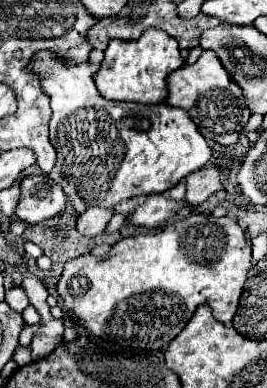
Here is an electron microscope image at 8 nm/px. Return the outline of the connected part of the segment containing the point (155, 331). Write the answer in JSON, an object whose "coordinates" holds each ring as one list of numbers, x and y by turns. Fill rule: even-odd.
{"coordinates":[[191,213,189,217,171,223,157,233,141,233,121,239,103,257,85,253,69,259,59,277,57,293,63,299,65,309,81,321,91,335,131,349,161,351,169,347,199,305,209,305,219,323,229,323,237,311,249,269,251,245,235,219]]}

